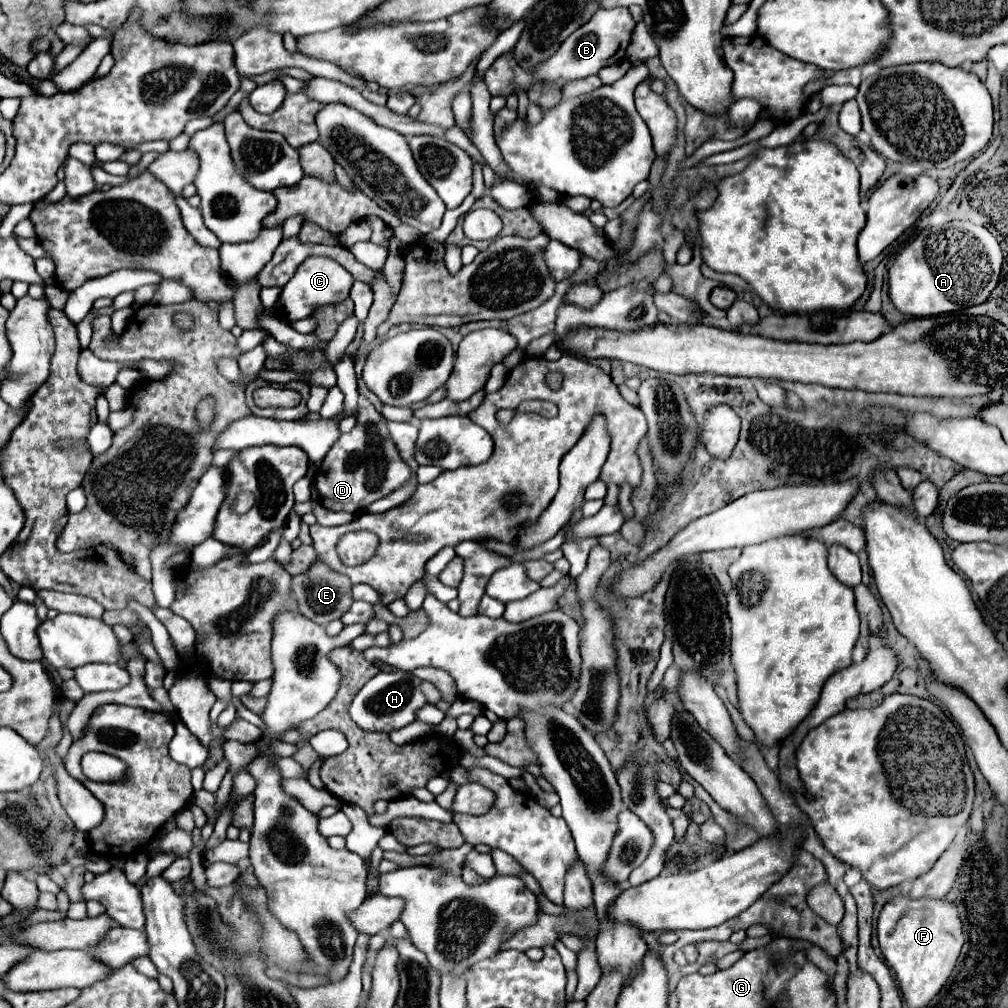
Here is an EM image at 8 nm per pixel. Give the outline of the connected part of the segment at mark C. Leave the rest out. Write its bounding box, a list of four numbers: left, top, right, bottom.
[280,257,354,321]

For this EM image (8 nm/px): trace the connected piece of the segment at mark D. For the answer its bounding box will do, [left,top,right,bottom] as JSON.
[314,395,410,513]

